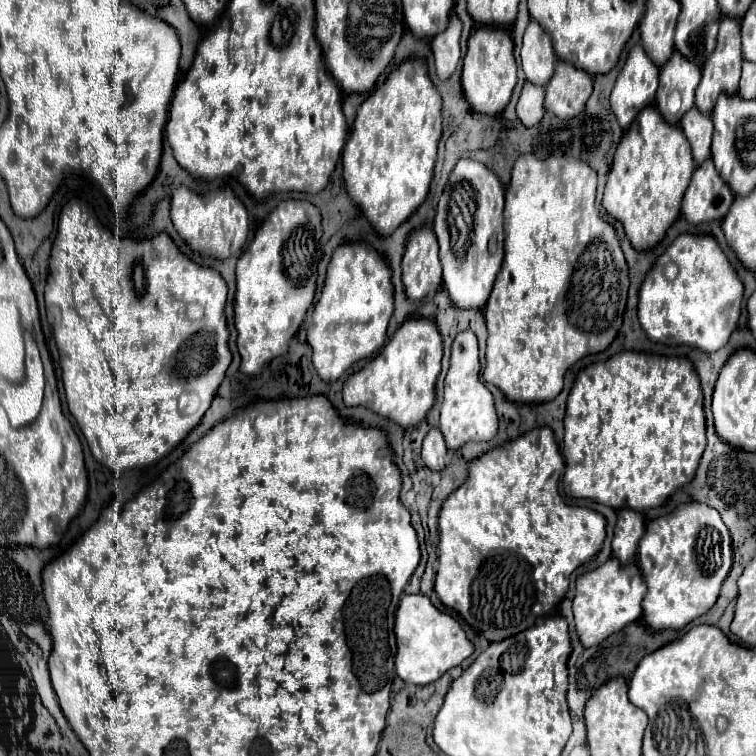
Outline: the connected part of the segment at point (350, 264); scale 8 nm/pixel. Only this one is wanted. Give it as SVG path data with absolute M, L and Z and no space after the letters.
M357 241L357 243L339 245L327 267L325 287L313 309L313 325L307 331L307 343L313 349L313 367L317 369L317 373L325 381L335 381L355 361L375 355L385 343L387 325L391 317L393 317L393 285L391 285L391 269L387 267L387 263L379 257L377 251L373 251L365 243Z

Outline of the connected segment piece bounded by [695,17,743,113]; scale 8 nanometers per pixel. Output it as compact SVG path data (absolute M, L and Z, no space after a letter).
M723 17L721 27L719 27L719 37L717 37L717 49L705 61L703 77L701 77L701 83L699 83L697 93L695 93L697 109L701 113L711 113L713 105L715 105L715 101L721 93L725 93L725 95L737 93L739 77L741 77L741 61L743 61L743 55L741 55L741 25L739 25L739 21L733 21L731 17Z

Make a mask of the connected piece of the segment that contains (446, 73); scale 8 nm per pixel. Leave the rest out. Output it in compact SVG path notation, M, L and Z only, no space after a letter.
M453 13L451 21L449 21L449 27L431 41L437 75L439 75L441 81L447 81L459 65L459 59L461 59L459 39L461 39L461 21Z

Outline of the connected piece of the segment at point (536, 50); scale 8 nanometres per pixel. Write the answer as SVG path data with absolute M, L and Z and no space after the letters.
M531 21L521 47L521 67L527 75L527 81L535 85L547 85L555 73L557 57L551 47L551 37L545 33L537 21Z

